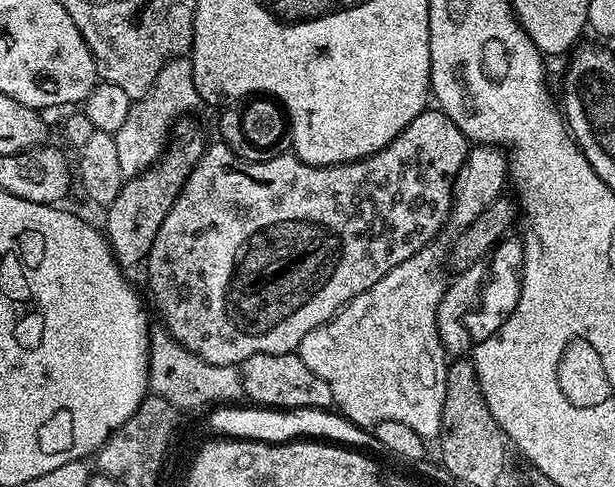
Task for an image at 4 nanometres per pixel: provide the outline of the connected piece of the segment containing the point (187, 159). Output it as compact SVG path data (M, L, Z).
M183 118L175 123L172 135L164 149L164 155L142 171L139 176L129 177L123 183L116 202L106 209L106 228L104 235L109 242L119 264L123 269L131 270L143 263L150 255L150 247L156 238L156 230L160 230L160 222L168 218L168 210L186 183L191 167L199 155L206 151L208 140L202 137L194 118Z

